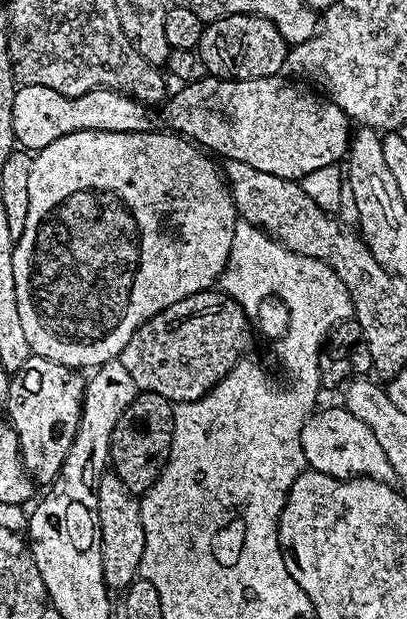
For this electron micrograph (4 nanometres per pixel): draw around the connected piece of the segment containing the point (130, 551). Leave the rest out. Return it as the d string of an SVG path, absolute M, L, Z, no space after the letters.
M103 473L99 487L94 488L99 502L99 532L101 533L101 569L103 580L112 592L122 592L139 575L145 549L145 529L139 512L140 500L113 473Z

